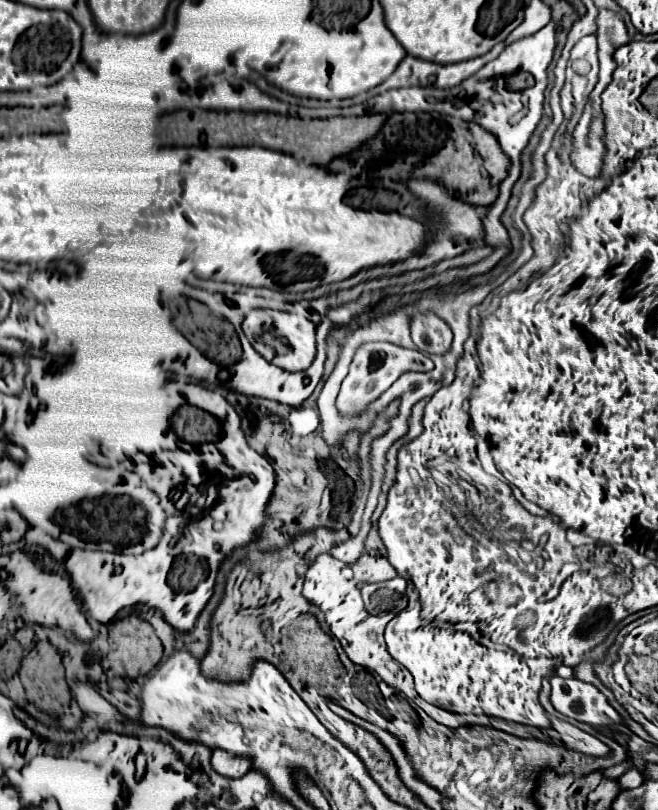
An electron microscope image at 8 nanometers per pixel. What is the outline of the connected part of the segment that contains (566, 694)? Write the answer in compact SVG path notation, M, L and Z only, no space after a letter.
M551 676L551 702L571 720L581 720L591 726L607 728L621 724L621 714L609 704L607 696L593 684L577 678Z

